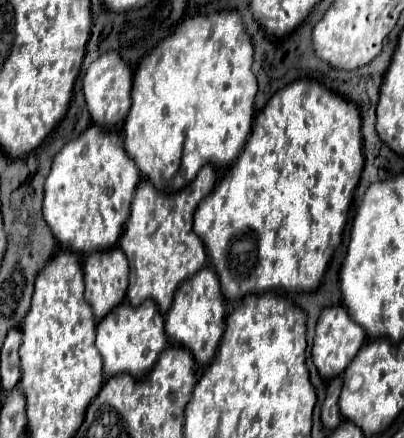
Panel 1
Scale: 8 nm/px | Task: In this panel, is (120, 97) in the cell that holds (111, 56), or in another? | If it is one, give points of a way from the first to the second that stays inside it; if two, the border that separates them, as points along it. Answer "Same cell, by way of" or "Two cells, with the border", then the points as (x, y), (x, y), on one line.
Same cell, by way of (121, 96)

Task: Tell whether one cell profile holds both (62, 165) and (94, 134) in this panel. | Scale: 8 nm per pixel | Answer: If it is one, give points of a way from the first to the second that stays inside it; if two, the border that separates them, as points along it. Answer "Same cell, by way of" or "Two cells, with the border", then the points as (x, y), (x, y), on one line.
Same cell, by way of (69, 156)

